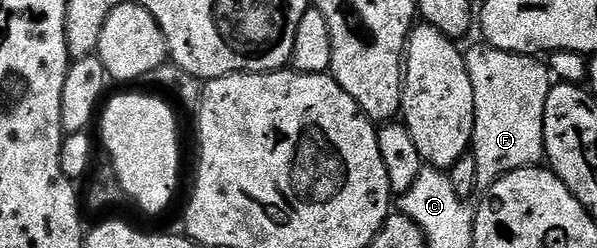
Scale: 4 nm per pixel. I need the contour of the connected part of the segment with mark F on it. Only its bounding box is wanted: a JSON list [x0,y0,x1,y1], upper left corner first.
[464,42,554,192]

